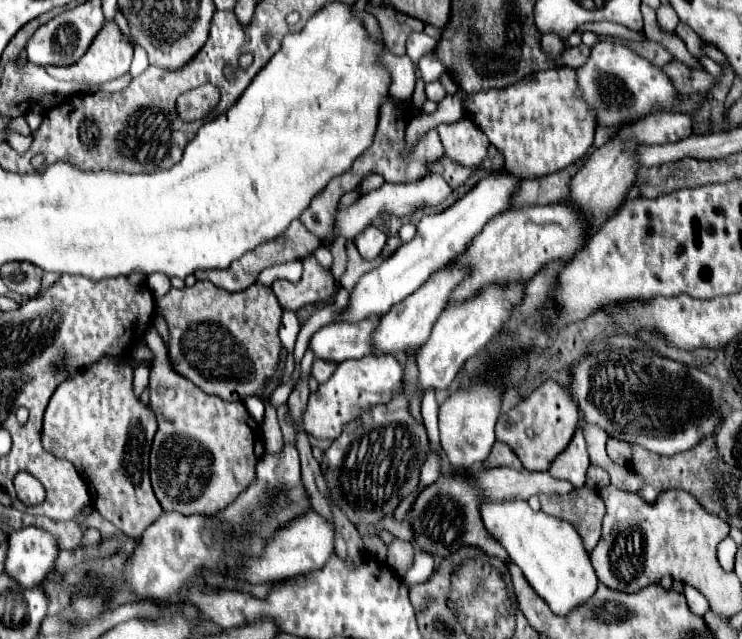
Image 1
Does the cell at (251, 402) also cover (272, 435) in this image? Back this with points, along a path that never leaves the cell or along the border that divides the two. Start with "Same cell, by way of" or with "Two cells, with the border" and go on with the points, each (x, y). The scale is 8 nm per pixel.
Two cells, with the border (261, 423), (263, 423), (263, 419), (265, 418), (266, 413), (266, 407), (262, 399), (262, 396)

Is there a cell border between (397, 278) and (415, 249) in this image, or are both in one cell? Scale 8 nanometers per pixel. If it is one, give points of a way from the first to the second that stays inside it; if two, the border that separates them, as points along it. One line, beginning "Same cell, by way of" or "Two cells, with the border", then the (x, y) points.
Same cell, by way of (403, 264)

